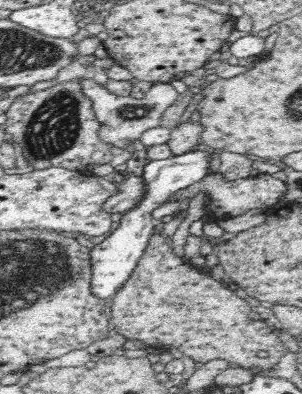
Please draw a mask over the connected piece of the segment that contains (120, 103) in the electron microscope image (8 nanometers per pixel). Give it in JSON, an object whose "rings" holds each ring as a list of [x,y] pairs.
{"rings":[[[90,75],[83,77],[81,84],[83,92],[92,100],[96,119],[101,123],[100,139],[111,143],[114,147],[121,147],[130,152],[133,151],[130,143],[136,141],[147,129],[160,126],[161,115],[179,96],[178,91],[170,82],[152,84],[141,99],[112,94],[105,87],[100,88],[100,85],[96,84]]]}

